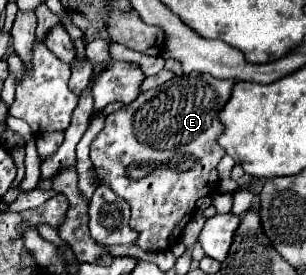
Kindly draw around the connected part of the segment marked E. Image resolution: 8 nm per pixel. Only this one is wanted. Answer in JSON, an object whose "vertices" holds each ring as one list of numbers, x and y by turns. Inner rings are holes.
{"vertices":[[189,73,141,93,131,105,105,117,103,131,91,143,91,161,99,181,107,183,131,205,131,227,139,233,137,245,141,249,169,249,191,221,195,201,217,187,217,163,225,155,223,147,217,143,217,135,223,131,217,115,231,97,231,87,231,79,215,79,209,73]]}

